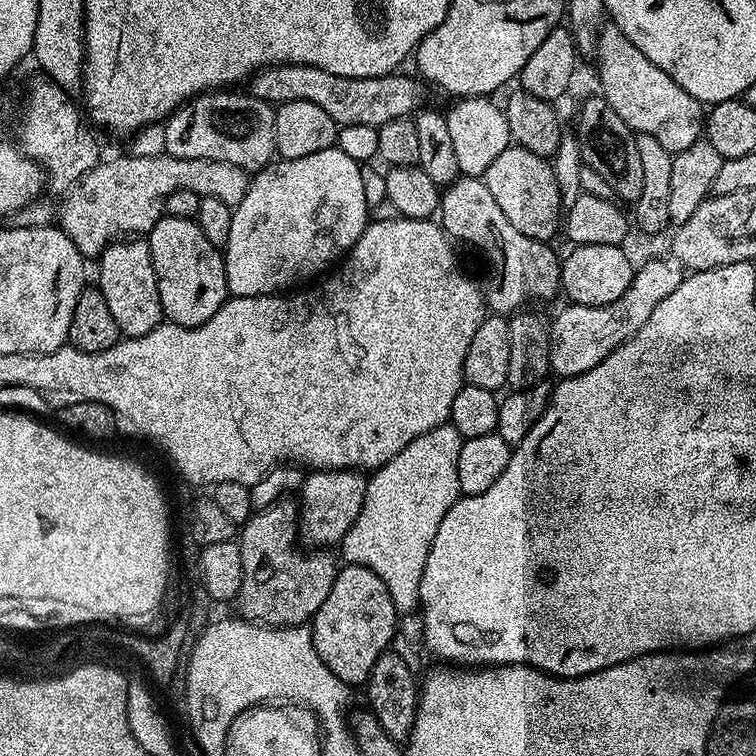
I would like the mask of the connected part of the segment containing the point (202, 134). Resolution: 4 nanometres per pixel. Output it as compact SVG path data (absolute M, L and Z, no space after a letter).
M209 90L172 111L163 121L166 153L174 158L225 160L255 174L273 163L276 156L274 118L276 108L262 98L240 90Z

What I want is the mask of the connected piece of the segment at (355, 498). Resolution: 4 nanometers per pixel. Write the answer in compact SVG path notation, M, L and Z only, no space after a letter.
M343 468L309 471L298 493L299 539L312 550L328 550L333 547L331 544L339 545L363 508L367 485L365 473L360 470Z

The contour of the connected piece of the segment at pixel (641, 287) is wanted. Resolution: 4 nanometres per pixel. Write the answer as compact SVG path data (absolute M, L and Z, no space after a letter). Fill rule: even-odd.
M659 258L646 262L645 265L637 267L632 277L632 285L626 290L626 294L622 294L622 298L618 298L618 302L610 302L606 306L582 306L581 304L569 303L568 308L564 308L556 316L556 321L551 321L552 329L552 366L551 371L557 372L557 377L567 378L577 376L586 370L590 370L594 366L598 366L598 362L602 362L602 358L606 358L619 344L624 344L638 330L642 330L642 326L646 326L646 318L650 318L650 314L654 314L654 309L658 307L658 302L662 302L662 298L666 298L666 294L678 290L678 286L686 275L685 269L681 268L675 260L671 258Z

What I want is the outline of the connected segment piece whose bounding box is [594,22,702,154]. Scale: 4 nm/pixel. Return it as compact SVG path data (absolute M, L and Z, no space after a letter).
M605 23L596 39L594 57L596 72L600 75L599 95L626 122L633 133L649 136L667 151L673 154L686 150L686 146L694 146L694 142L702 136L702 105L695 100L666 70L654 66L626 34L616 24Z

